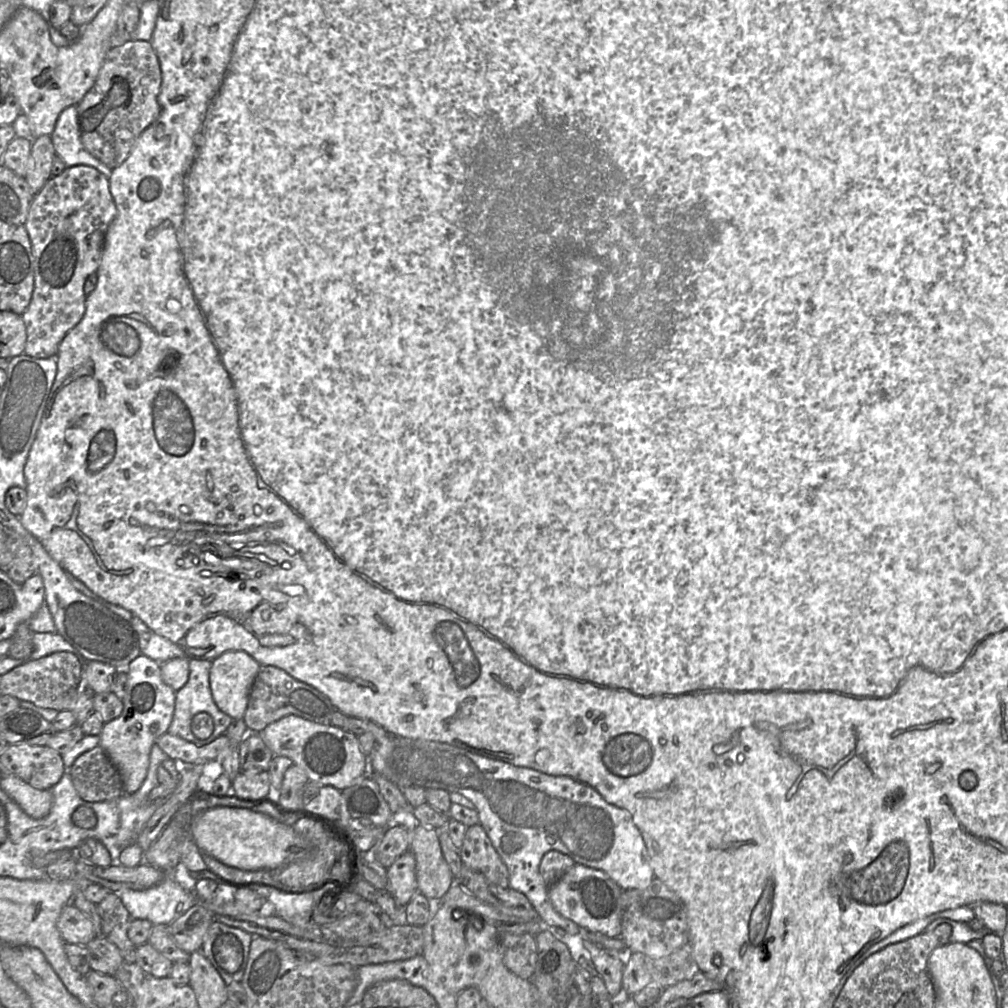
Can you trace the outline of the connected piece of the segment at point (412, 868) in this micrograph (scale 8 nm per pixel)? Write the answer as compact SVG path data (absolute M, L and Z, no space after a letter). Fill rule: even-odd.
M407 850L387 869L387 891L397 905L404 908L418 892L416 879L416 860Z

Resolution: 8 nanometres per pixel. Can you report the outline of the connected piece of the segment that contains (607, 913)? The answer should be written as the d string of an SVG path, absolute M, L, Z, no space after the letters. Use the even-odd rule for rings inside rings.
M581 864L572 866L556 883L549 886L549 897L556 911L575 922L582 931L599 932L621 938L623 890L602 870Z

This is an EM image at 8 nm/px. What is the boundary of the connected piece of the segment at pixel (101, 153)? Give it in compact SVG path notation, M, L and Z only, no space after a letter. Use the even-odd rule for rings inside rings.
M132 40L112 46L94 85L77 106L85 149L112 170L120 166L140 135L158 118L161 84L160 64L151 42Z

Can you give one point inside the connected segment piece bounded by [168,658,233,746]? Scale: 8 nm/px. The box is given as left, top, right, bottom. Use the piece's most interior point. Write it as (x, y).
(197, 719)

